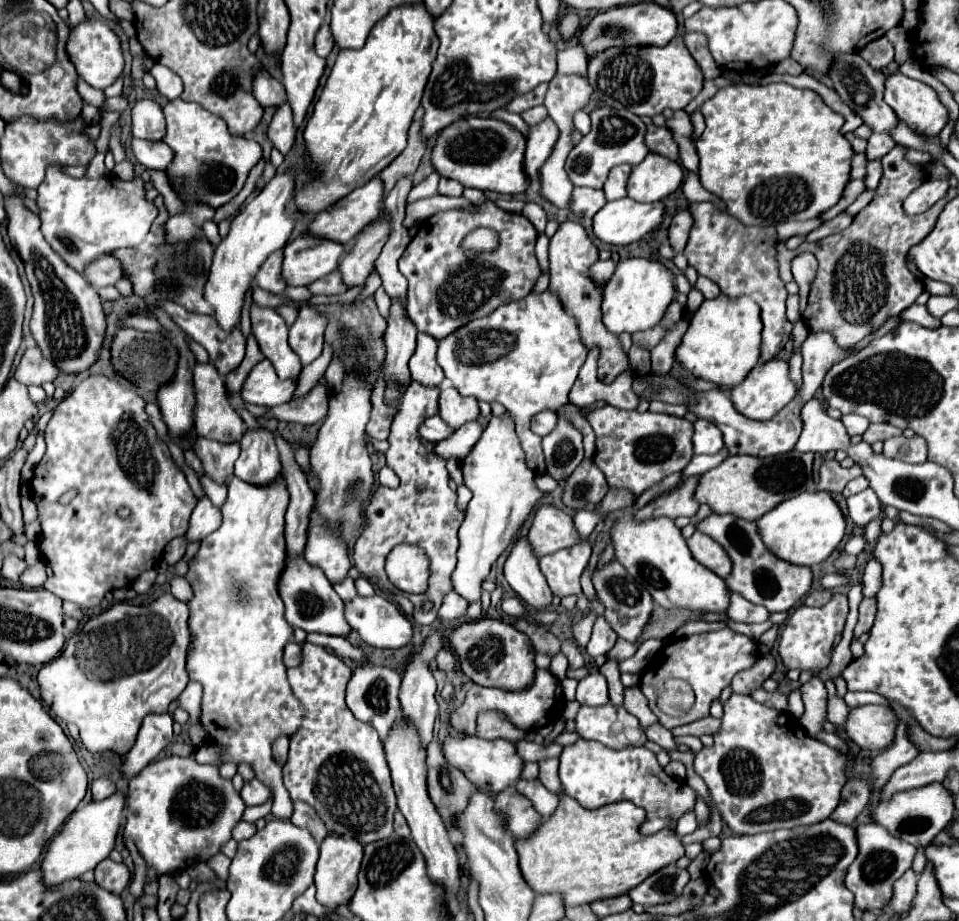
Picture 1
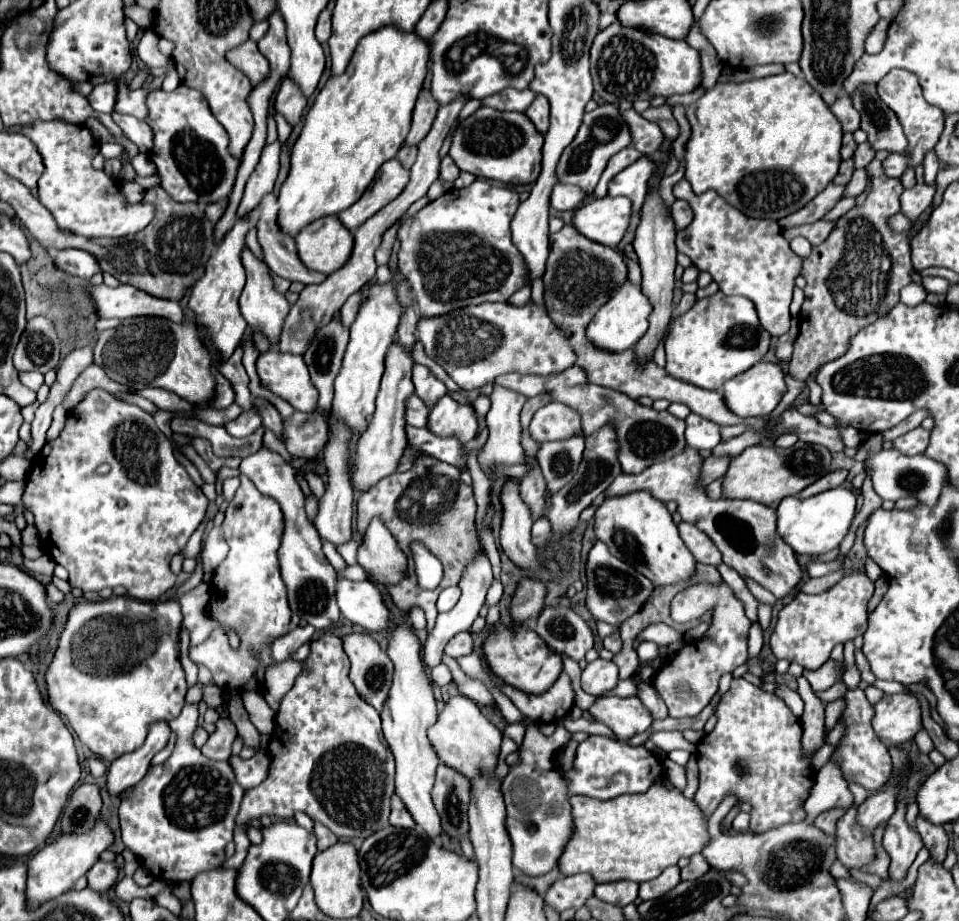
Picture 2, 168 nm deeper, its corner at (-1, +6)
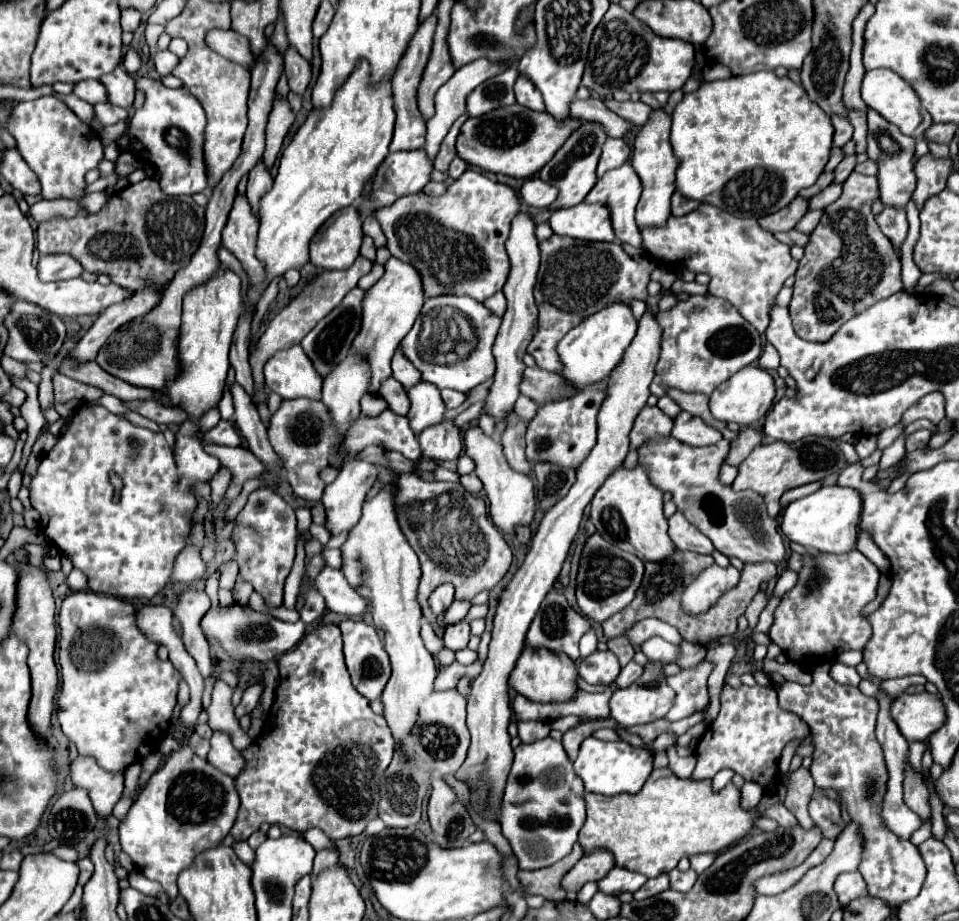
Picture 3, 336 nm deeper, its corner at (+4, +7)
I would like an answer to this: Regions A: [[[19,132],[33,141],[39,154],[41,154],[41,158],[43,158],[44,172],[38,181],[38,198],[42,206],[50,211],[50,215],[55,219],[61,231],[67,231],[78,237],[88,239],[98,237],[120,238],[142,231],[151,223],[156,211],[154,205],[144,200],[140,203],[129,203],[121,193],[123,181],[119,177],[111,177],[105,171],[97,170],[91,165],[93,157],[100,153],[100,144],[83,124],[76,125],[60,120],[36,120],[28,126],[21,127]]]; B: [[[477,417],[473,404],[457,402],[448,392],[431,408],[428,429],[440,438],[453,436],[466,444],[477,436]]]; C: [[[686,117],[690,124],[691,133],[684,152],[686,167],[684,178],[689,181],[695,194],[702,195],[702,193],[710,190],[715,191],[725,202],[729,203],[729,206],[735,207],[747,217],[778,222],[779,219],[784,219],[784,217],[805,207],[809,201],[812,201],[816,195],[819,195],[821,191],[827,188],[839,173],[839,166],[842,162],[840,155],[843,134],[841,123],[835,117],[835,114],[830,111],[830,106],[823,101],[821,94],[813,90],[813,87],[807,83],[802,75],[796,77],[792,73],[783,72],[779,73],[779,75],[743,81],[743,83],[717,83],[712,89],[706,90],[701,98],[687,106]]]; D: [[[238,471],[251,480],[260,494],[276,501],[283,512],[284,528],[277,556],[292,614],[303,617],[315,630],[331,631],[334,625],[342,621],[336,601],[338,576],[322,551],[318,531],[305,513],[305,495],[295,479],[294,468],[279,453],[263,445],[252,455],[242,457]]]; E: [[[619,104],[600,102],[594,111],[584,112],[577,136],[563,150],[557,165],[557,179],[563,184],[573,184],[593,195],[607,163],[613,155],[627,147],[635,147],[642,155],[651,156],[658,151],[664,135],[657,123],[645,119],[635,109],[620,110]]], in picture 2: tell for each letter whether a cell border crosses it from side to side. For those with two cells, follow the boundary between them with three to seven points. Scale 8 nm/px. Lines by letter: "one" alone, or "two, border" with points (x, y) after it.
A: one
B: one
C: one
D: one
E: two, border (622, 110), (622, 117), (628, 124), (633, 145)

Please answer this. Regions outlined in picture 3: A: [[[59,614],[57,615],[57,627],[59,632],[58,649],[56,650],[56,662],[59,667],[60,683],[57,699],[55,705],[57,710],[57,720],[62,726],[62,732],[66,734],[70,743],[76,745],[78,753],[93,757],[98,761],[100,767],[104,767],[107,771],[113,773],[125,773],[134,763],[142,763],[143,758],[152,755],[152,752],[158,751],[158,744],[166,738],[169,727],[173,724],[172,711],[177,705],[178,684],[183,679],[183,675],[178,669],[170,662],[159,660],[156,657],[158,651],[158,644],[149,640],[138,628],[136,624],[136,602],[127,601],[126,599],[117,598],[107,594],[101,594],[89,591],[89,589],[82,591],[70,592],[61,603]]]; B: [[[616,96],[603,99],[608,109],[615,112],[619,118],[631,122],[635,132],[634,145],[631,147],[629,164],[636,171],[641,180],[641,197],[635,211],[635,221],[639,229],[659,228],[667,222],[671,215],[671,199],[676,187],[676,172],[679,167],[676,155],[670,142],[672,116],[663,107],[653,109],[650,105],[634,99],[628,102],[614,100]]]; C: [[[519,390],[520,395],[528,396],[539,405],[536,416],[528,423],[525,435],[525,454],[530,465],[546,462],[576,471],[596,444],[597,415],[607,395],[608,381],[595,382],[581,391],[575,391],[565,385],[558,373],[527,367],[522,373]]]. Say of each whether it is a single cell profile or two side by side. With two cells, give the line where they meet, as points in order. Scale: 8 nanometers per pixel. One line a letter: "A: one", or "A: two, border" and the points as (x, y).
A: one
B: two, border (653, 109), (650, 112), (649, 120), (635, 128)
C: two, border (577, 392), (558, 399), (539, 405)

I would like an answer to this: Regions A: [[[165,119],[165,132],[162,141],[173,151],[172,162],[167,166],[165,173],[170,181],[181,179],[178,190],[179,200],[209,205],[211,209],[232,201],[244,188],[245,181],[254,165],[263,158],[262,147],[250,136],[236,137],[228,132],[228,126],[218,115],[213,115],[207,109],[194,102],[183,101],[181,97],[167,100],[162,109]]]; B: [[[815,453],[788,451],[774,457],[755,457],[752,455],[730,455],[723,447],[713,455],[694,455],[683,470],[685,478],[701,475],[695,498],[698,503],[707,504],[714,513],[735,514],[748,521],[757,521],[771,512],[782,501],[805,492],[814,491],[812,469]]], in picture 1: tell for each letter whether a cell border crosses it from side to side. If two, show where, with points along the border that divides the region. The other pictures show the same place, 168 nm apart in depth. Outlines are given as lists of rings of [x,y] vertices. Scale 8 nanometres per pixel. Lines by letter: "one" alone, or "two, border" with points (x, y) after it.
A: one
B: two, border (729, 455), (713, 468), (700, 474)

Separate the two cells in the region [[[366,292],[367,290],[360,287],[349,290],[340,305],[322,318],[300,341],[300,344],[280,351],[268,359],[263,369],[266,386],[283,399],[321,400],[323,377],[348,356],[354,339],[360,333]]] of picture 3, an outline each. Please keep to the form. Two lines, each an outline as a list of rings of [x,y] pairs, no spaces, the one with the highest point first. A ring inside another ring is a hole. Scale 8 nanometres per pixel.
[[[354,287],[347,292],[346,296],[339,306],[336,306],[330,314],[322,318],[308,334],[304,337],[300,344],[307,357],[312,359],[313,365],[316,367],[317,373],[321,377],[325,377],[331,372],[337,364],[340,364],[349,354],[354,339],[361,330],[361,317],[363,315],[363,300],[367,290],[360,287]]]
[[[301,344],[280,351],[266,361],[263,369],[266,386],[283,399],[311,398],[321,400],[323,377],[317,373],[312,359],[308,358]]]

